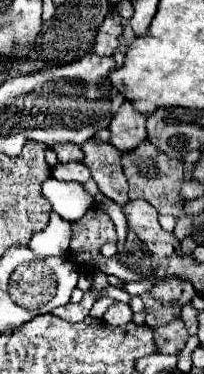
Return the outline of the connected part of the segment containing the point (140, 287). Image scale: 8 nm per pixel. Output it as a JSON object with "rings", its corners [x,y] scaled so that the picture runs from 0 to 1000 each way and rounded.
{"rings":[[[745,730],[721,746],[696,746],[667,754],[618,757],[608,775],[637,789],[691,789],[725,781],[750,770],[755,730]]]}

